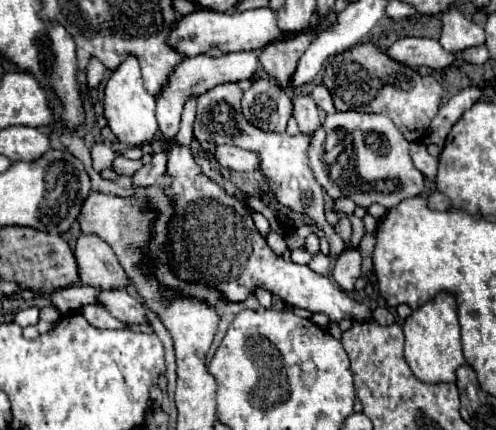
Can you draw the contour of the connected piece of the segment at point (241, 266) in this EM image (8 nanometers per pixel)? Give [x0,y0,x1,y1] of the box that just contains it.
[166,97,372,321]

